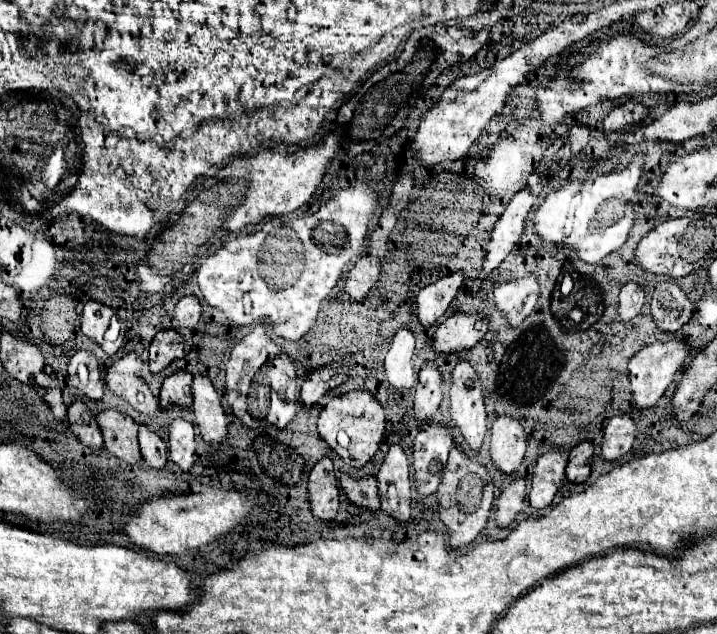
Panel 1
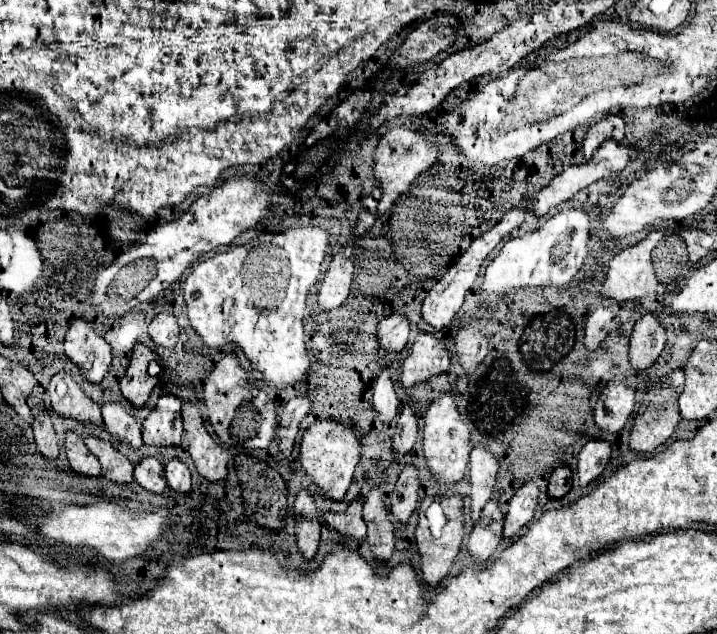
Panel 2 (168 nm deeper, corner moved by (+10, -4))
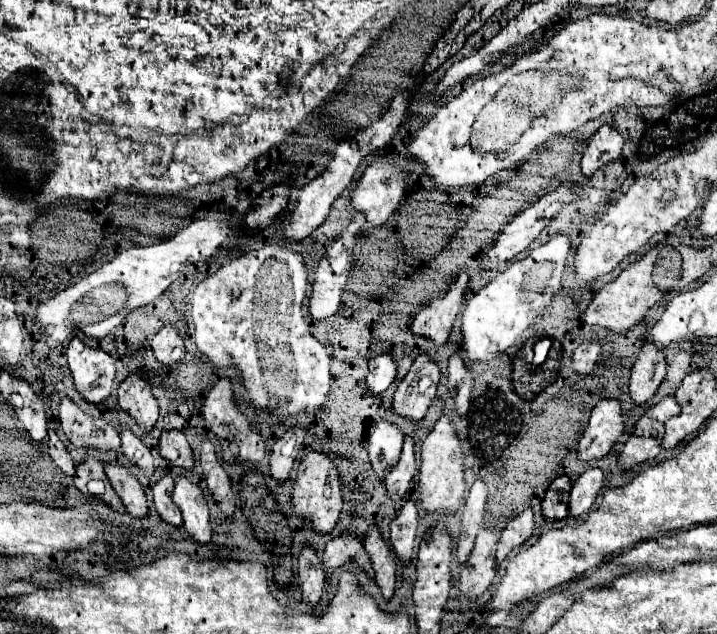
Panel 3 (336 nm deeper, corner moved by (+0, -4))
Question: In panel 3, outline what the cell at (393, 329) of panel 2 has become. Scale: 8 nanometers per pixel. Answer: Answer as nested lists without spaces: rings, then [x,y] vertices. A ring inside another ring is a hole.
[[[390,349],[376,353],[370,359],[368,367],[370,367],[370,373],[366,377],[366,383],[368,383],[368,389],[376,395],[386,391],[394,383],[396,373],[398,373],[398,361]]]

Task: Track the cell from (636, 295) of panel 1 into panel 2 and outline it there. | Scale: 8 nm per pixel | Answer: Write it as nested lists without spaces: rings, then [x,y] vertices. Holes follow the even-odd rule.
[[[600,307],[586,317],[586,321],[584,321],[584,345],[588,351],[598,349],[598,345],[608,335],[608,325],[612,323],[614,317],[616,317],[616,313],[612,307]]]

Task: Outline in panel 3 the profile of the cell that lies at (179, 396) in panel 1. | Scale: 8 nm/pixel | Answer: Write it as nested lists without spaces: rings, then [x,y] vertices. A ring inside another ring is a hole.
[[[176,429],[162,431],[158,449],[160,449],[160,455],[164,459],[168,459],[172,465],[184,467],[184,469],[192,469],[192,465],[194,465],[192,447],[188,445],[186,435],[182,431],[176,431]]]

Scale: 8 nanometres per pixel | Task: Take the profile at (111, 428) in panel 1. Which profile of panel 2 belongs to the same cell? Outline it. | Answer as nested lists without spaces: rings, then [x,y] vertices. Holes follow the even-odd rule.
[[[86,437],[84,443],[90,449],[90,453],[98,457],[98,461],[102,465],[102,477],[104,479],[114,481],[118,485],[128,485],[134,481],[134,477],[132,477],[134,465],[124,455],[120,455],[110,443],[100,441],[96,437]]]

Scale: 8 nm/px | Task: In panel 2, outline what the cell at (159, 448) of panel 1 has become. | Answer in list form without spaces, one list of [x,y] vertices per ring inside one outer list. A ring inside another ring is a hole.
[[[156,457],[142,459],[134,469],[134,481],[142,485],[150,493],[164,493],[166,479],[164,479],[164,467]]]

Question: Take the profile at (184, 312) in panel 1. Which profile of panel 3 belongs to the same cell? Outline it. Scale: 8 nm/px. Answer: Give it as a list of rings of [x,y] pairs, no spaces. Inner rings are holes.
[[[164,325],[152,339],[152,351],[162,365],[170,367],[184,357],[184,339],[174,325]]]

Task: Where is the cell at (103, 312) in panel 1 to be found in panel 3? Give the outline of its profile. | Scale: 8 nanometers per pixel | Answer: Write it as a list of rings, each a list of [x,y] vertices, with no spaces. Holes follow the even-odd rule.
[[[78,337],[70,341],[66,355],[76,389],[88,403],[102,403],[110,395],[112,381],[116,377],[112,355],[84,345]]]

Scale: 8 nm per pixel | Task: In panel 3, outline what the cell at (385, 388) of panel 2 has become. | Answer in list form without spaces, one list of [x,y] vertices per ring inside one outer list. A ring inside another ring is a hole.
[[[378,421],[368,439],[368,457],[378,477],[386,477],[390,469],[398,463],[402,453],[404,433],[386,421]]]

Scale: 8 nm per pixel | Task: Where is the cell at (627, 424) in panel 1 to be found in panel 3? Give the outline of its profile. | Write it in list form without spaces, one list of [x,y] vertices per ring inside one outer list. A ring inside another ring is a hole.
[[[600,467],[586,469],[570,491],[570,515],[578,517],[578,515],[584,515],[586,511],[590,511],[602,485],[604,485],[602,469]]]

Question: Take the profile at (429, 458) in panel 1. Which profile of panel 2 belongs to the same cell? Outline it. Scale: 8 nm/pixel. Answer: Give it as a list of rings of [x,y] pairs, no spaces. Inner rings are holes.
[[[406,465],[390,495],[390,511],[402,525],[408,523],[408,517],[418,505],[418,491],[420,491],[418,473],[420,471],[414,465]]]

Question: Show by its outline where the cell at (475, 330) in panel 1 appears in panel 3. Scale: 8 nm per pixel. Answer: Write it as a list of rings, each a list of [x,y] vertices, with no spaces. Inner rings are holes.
[[[420,353],[414,359],[408,375],[396,387],[392,405],[394,411],[410,419],[422,419],[426,415],[430,401],[436,395],[438,383],[440,383],[438,363],[428,353]]]

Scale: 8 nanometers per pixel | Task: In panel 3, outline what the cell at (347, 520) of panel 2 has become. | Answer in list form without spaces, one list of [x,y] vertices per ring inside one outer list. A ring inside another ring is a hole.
[[[344,531],[342,535],[328,541],[324,555],[322,555],[322,561],[326,565],[326,575],[332,575],[332,571],[336,567],[350,563],[350,561],[358,563],[358,567],[362,567],[368,575],[374,575],[370,557],[364,549],[364,539],[356,533],[350,533],[350,531]]]

